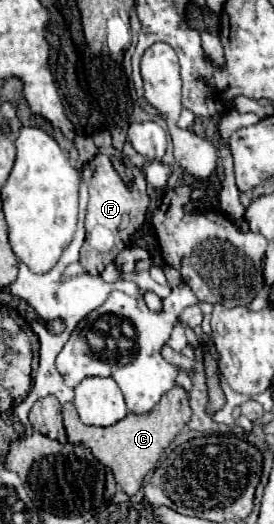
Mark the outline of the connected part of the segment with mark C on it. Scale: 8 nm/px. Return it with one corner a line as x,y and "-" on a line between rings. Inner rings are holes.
173,387
171,391
167,391
167,395
163,395
163,399
149,413
143,415
129,413
125,419
121,419
111,427
83,425
79,421
73,403
63,405
63,423
67,431
67,441
87,445
95,455
95,459
99,459
103,465
111,469
119,489
125,491
127,495
135,495
141,489
145,475
149,471
155,471
159,457
169,447
169,443
179,435
179,431
189,423
189,419
191,419
191,407
187,393
181,387

